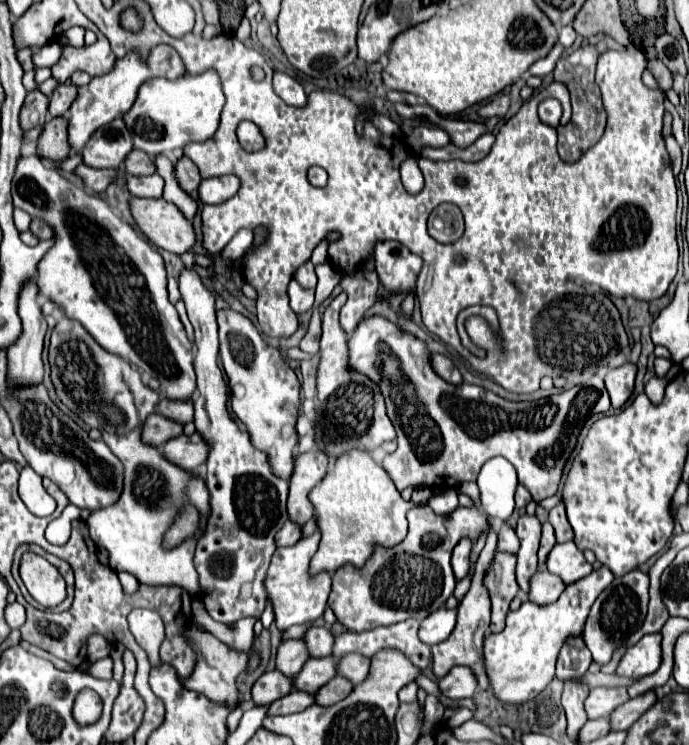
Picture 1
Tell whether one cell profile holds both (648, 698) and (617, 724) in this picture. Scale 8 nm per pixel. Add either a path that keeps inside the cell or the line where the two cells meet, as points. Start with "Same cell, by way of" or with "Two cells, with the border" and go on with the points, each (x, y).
Same cell, by way of (616, 721)

